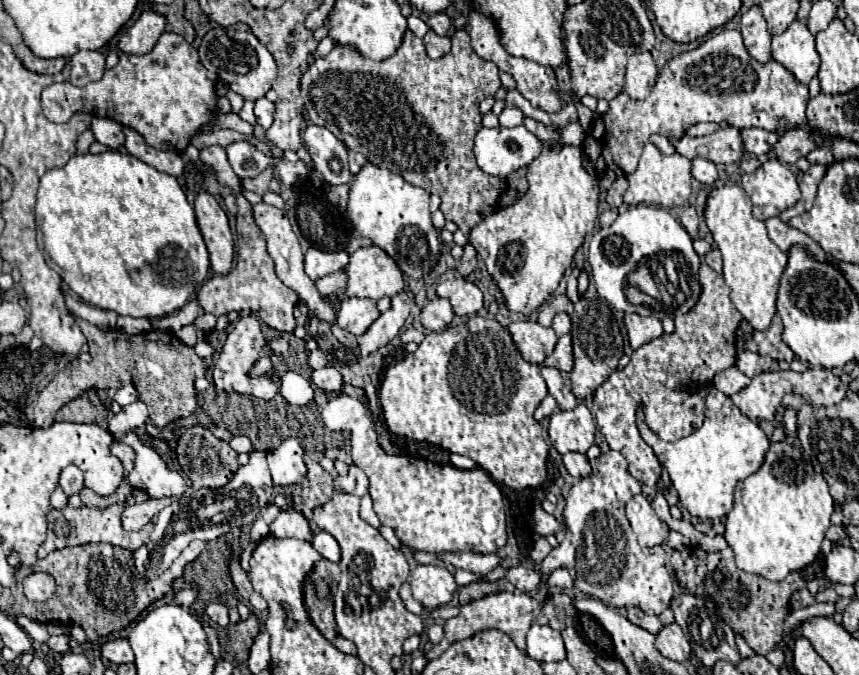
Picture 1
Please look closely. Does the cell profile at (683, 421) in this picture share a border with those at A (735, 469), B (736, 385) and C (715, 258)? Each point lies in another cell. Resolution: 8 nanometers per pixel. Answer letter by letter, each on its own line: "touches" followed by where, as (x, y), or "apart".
A: touches (660, 437)
B: touches (721, 371)
C: touches (711, 267)

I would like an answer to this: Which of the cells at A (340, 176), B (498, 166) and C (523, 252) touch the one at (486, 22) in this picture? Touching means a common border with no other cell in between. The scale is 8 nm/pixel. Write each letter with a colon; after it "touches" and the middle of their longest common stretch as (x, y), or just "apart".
A: touches (330, 131)
B: touches (476, 160)
C: touches (481, 220)

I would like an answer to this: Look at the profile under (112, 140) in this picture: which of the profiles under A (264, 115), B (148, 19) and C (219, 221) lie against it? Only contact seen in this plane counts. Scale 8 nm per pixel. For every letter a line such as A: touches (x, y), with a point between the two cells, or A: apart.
A: apart
B: apart
C: apart

